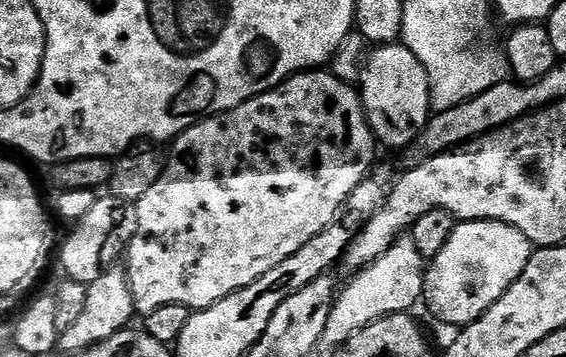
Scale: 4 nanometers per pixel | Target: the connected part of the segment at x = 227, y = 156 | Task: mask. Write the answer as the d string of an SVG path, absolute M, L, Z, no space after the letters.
M311 69L297 75L291 75L278 87L250 99L247 103L241 103L230 111L223 111L217 115L203 117L195 122L193 127L183 131L173 140L174 148L170 151L170 160L165 160L163 169L158 175L158 180L144 197L140 197L136 204L136 233L132 237L124 256L124 270L126 280L132 293L134 310L139 316L152 313L152 309L160 309L160 305L184 305L191 312L203 311L216 301L228 297L234 291L244 289L252 285L268 269L276 269L284 257L292 257L300 245L308 245L324 225L328 225L336 217L340 205L360 185L360 181L367 174L370 162L374 159L374 147L376 140L370 132L370 126L366 123L366 112L362 109L362 101L357 90L354 91L349 82L338 79L326 69Z

